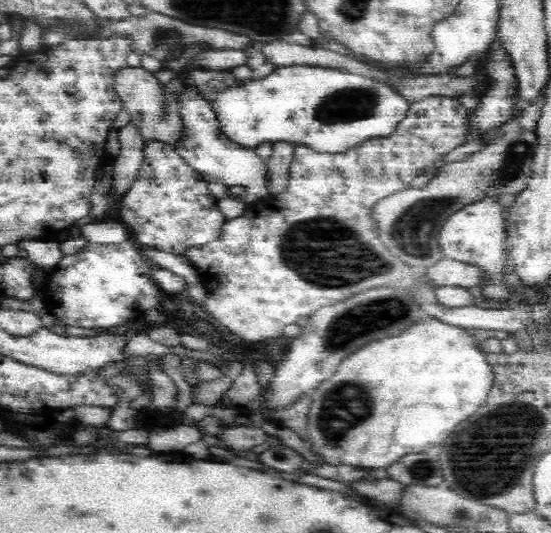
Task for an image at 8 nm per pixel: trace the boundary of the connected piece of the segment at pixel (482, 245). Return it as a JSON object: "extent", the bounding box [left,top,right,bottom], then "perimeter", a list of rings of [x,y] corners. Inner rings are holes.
{"extent":[437,195,509,302],"perimeter":[[[492,195],[489,198],[483,198],[481,202],[469,203],[463,210],[459,210],[452,214],[443,225],[441,232],[437,235],[438,243],[440,244],[441,253],[445,258],[451,260],[463,261],[466,264],[477,265],[477,268],[483,268],[485,272],[485,284],[483,284],[483,298],[487,300],[497,300],[497,302],[503,302],[507,296],[509,296],[509,286],[505,284],[503,280],[503,266],[505,266],[505,256],[507,256],[507,248],[505,248],[505,242],[507,242],[508,233],[504,224],[504,212],[506,207],[499,200],[497,196],[495,198]]]}

